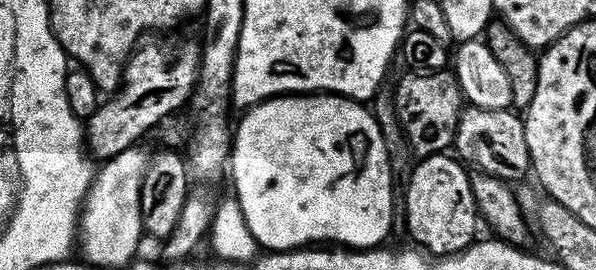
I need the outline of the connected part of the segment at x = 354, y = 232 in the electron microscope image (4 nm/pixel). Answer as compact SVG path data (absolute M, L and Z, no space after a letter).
M285 95L272 97L252 106L243 114L244 117L234 129L232 152L230 154L230 173L234 193L248 193L248 213L244 216L246 225L264 225L264 237L268 237L268 225L292 225L296 233L300 233L300 225L304 225L304 233L316 233L316 243L335 243L340 247L367 249L381 244L380 241L392 229L392 181L394 173L388 169L390 154L384 144L384 130L381 122L372 118L372 113L361 102L339 95Z

